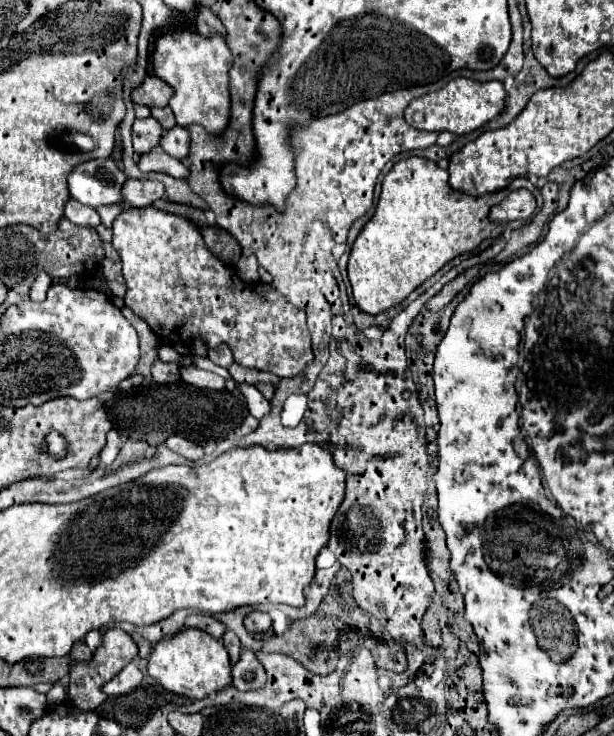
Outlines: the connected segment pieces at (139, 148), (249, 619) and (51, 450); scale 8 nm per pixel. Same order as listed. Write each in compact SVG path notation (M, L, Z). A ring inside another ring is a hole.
M146 117L146 119L136 119L134 127L132 127L132 137L134 137L134 151L138 155L150 153L162 139L164 129L158 125L158 121L154 121L154 117Z
M252 611L244 619L244 627L246 627L248 633L262 633L262 631L268 631L272 627L272 621L270 621L270 617L266 613Z
M50 431L46 437L44 437L44 443L42 443L44 451L54 457L54 459L64 459L66 453L68 453L68 441L58 433L58 431Z

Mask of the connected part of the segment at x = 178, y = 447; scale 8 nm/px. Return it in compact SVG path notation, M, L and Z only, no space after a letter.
M172 435L172 437L168 437L166 445L168 445L174 453L178 453L178 455L190 459L190 461L196 461L196 459L200 459L200 457L204 455L204 451L202 451L200 445L194 445L192 441L182 439L180 435Z

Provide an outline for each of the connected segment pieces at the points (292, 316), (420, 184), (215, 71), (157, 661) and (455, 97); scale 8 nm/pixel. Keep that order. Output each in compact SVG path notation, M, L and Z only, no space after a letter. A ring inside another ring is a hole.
M154 207L122 211L112 225L112 247L122 261L122 275L126 281L124 305L144 319L162 341L190 345L194 339L202 339L208 349L218 349L226 343L238 365L254 367L278 377L296 377L314 361L304 309L294 307L274 289L260 293L244 283L230 265L206 247L204 237L192 219L164 213Z
M422 157L400 159L392 171L384 177L382 195L376 207L374 217L366 223L362 233L358 235L350 259L348 259L348 279L352 285L354 301L360 311L368 315L378 315L390 307L396 307L404 301L418 285L422 285L428 277L438 273L448 261L454 257L476 249L484 239L498 237L508 225L492 223L488 219L488 211L492 205L500 203L508 189L488 193L482 197L470 197L460 193L448 185L448 171L440 169L434 161Z
M174 31L164 33L158 37L154 47L154 73L164 83L174 89L174 101L170 101L170 109L174 111L176 123L184 129L190 125L202 125L210 135L220 135L222 129L228 127L230 121L230 77L228 71L232 67L232 53L222 37L202 37L192 35L188 31Z
M182 629L170 639L162 639L148 659L148 675L154 677L166 691L190 699L204 699L232 683L226 647L220 639L214 639L200 629Z
M460 77L460 79L450 81L440 91L434 91L434 93L428 93L428 95L414 99L406 107L404 117L406 117L406 123L416 129L450 131L456 135L466 135L466 133L482 127L490 119L494 119L504 109L504 101L506 101L506 91L504 91L502 81L478 83L478 81Z

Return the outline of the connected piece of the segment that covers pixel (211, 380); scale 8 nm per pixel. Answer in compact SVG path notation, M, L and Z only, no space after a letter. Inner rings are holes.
M186 367L180 369L180 377L184 383L194 385L198 389L224 389L224 379L212 371L204 371L198 367Z

